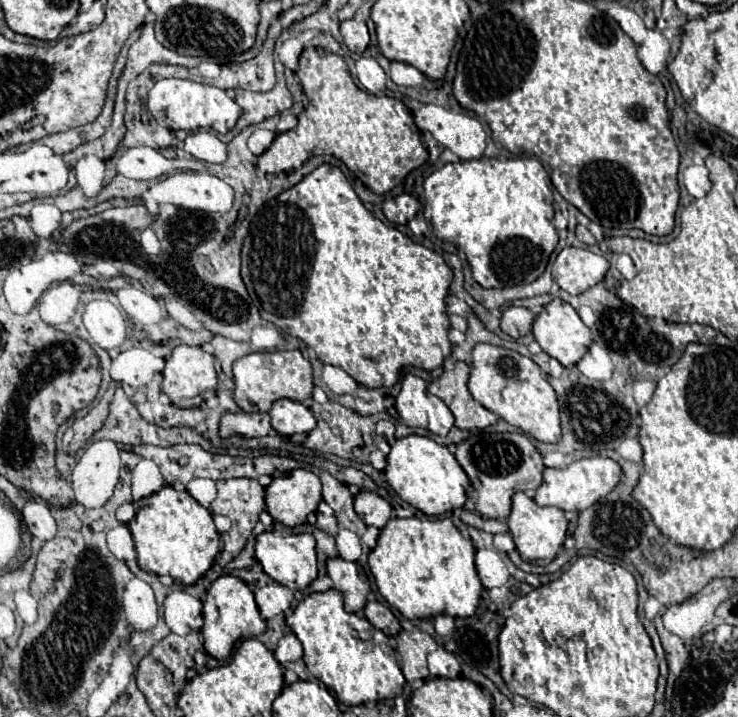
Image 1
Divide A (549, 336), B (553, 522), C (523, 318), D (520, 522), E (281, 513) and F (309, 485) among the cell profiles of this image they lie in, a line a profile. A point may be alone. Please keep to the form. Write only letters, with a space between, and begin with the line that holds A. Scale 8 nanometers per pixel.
A
B D
C
E F

